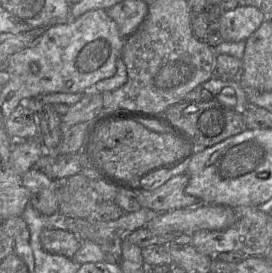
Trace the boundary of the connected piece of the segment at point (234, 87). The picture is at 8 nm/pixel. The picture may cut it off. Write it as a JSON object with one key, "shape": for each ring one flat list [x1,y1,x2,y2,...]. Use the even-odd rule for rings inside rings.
{"shape":[[212,77,189,92,182,102,216,100,239,113,244,113,248,104,247,94,240,82]]}

